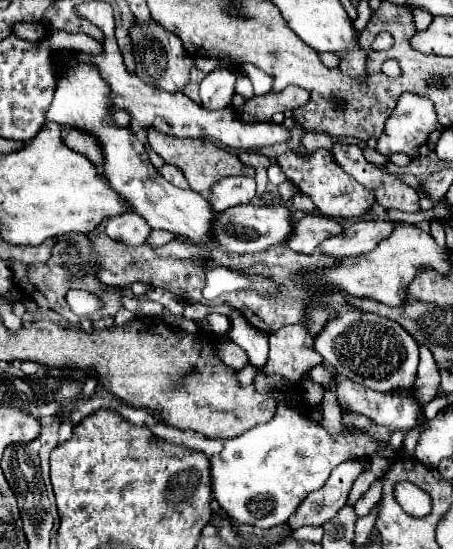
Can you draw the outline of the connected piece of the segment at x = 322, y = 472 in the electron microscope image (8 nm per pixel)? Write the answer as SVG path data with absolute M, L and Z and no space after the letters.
M238 310L232 312L230 316L230 330L228 330L230 338L248 354L250 364L256 368L256 376L254 376L254 388L256 392L260 392L262 396L268 396L276 402L276 412L272 416L270 422L266 424L258 424L252 430L248 430L242 436L236 436L232 440L226 440L222 452L214 454L210 458L210 482L212 482L212 496L214 500L220 504L220 508L238 524L248 524L254 528L272 528L278 524L284 524L290 514L296 510L296 504L300 504L300 500L304 500L304 496L308 496L308 492L314 492L316 488L320 488L328 474L344 460L350 458L364 458L364 456L372 456L372 454L382 454L390 448L390 442L386 440L378 440L374 436L370 436L368 432L356 432L356 430L348 430L344 428L338 438L334 438L320 422L312 422L308 410L304 408L306 404L296 396L296 392L292 392L288 386L294 386L288 378L280 376L280 374L266 374L264 366L268 360L268 336L264 332L260 332L258 328L254 328Z

